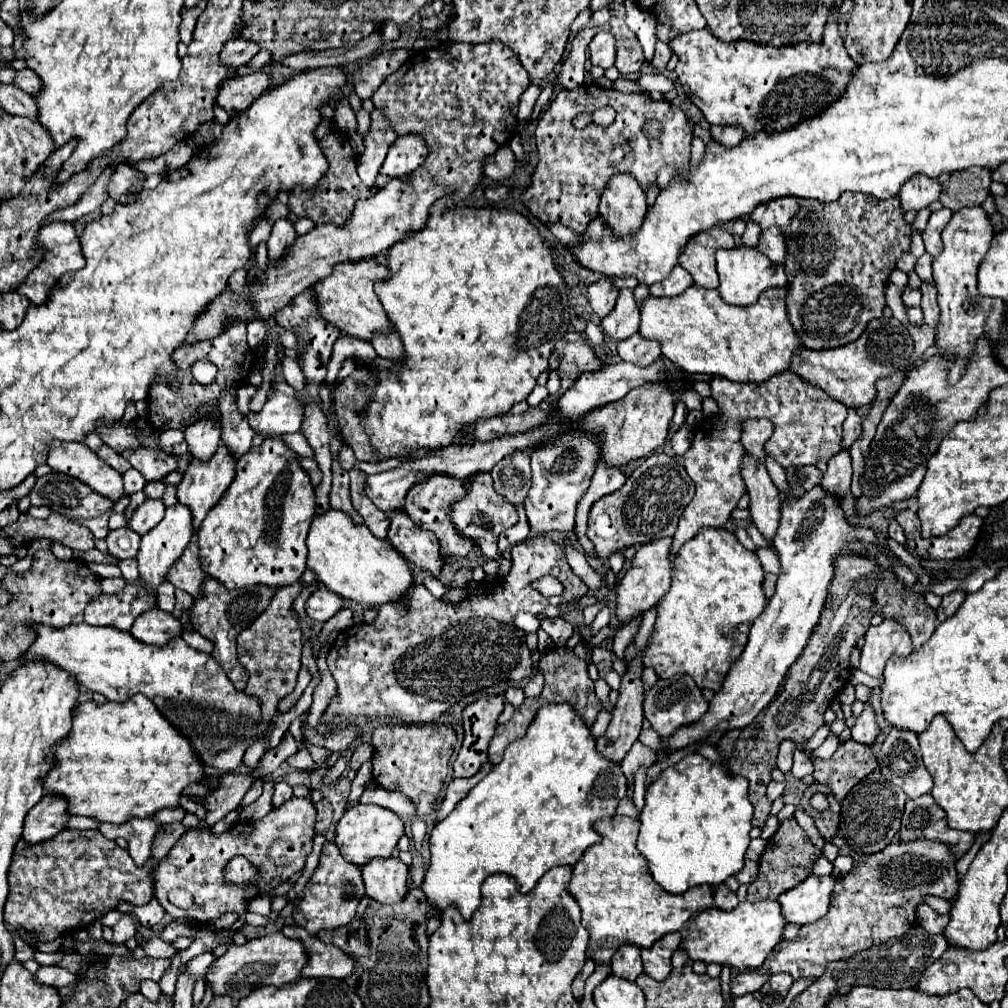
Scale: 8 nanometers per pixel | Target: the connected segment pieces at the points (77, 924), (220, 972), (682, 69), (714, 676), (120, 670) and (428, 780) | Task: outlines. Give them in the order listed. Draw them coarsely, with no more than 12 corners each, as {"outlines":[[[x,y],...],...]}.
{"outlines":[[[98,829],[18,841],[4,921],[42,941],[154,897]],[[250,939],[208,969],[214,995],[240,1001],[300,979],[302,941]],[[828,13],[820,43],[678,35],[678,79],[710,125],[780,133],[858,69]],[[728,529],[674,559],[644,653],[718,691],[766,609],[764,569]],[[34,625],[22,655],[124,703],[156,703],[206,765],[234,771],[260,703],[182,637]],[[375,729],[374,781],[436,811],[456,731]]]}

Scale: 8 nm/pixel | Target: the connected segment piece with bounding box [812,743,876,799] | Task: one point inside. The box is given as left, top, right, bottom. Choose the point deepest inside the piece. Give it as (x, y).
(841, 773)

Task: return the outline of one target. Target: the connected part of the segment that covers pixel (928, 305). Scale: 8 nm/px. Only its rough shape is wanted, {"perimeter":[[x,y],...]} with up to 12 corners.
{"perimeter":[[934,283],[922,285],[924,321],[938,329]]}

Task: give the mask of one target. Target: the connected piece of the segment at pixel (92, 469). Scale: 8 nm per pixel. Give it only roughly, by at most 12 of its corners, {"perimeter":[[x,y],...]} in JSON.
{"perimeter":[[52,441],[52,471],[90,485],[118,501],[122,475],[86,443]]}

